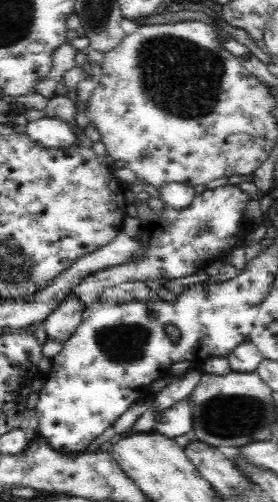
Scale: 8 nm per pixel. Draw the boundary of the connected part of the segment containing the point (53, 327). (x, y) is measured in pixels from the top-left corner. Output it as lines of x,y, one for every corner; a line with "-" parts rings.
69,296
42,321
48,342
66,342
80,326
85,309
74,299

